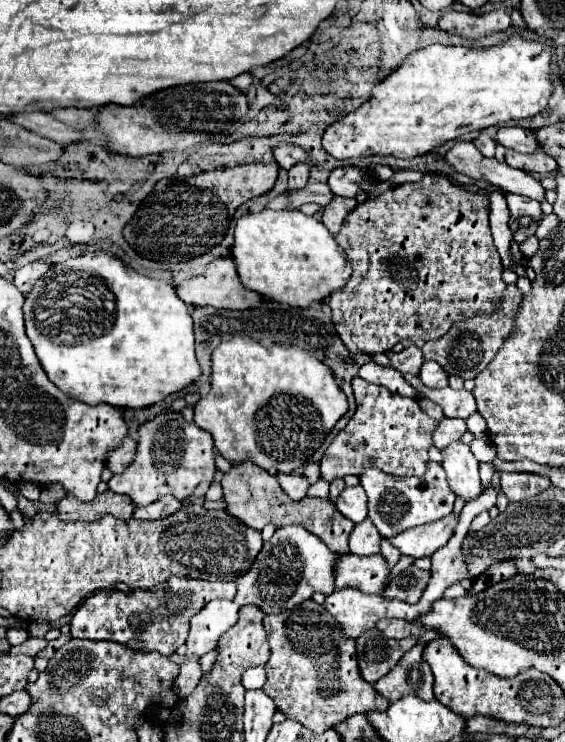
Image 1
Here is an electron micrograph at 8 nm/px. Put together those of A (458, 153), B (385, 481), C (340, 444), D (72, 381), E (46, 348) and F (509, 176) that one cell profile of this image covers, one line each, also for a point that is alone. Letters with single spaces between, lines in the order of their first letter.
A F
B
C
D E

